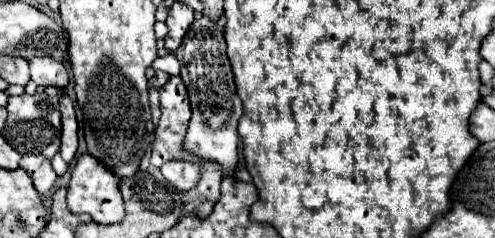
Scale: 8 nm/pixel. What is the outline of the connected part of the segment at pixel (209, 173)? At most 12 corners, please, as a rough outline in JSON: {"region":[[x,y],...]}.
{"region":[[195,157],[201,179],[179,193],[185,209],[209,217],[219,201],[221,173],[211,161]]}

